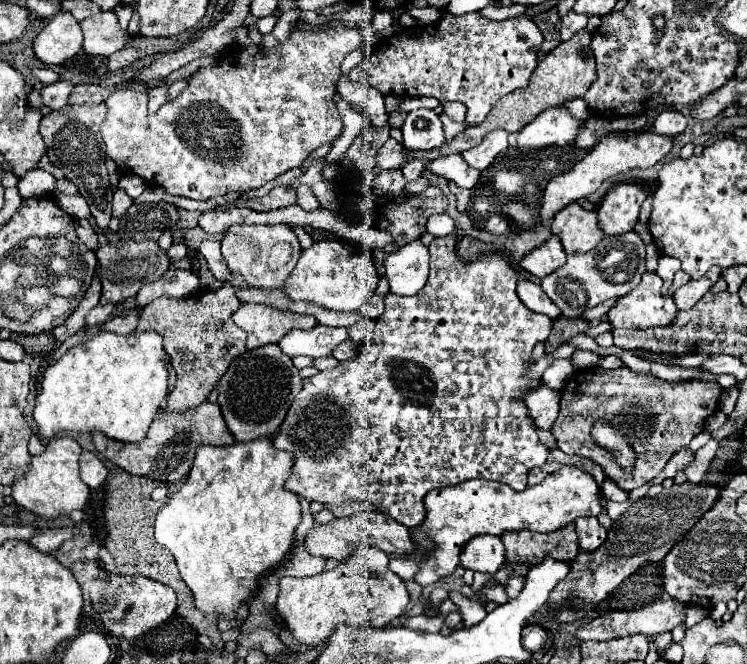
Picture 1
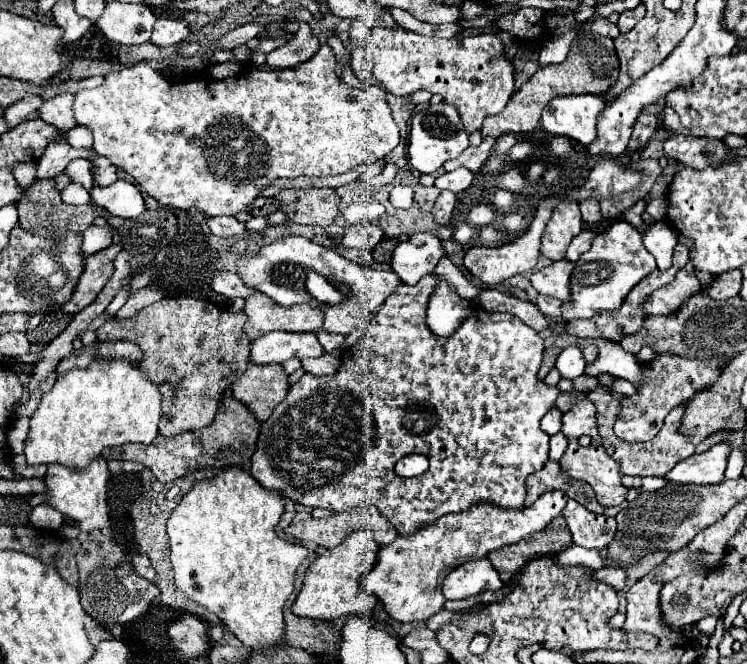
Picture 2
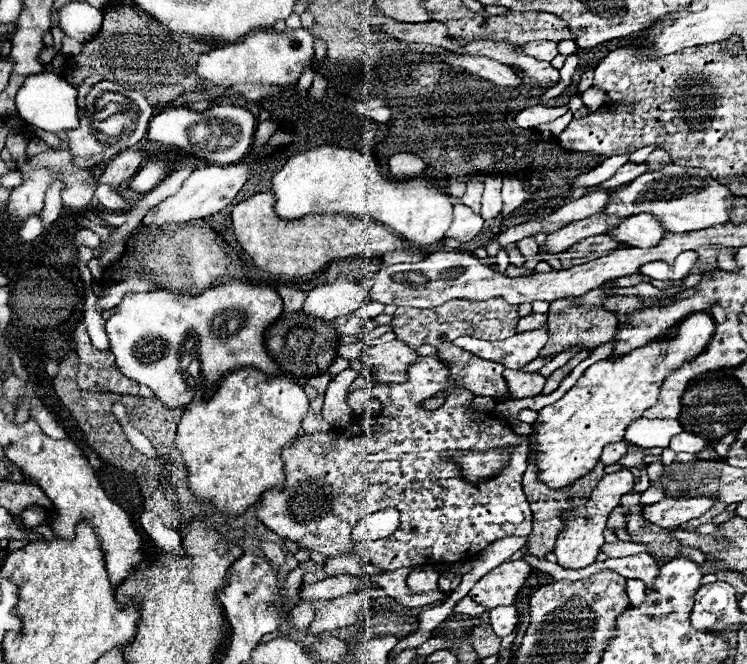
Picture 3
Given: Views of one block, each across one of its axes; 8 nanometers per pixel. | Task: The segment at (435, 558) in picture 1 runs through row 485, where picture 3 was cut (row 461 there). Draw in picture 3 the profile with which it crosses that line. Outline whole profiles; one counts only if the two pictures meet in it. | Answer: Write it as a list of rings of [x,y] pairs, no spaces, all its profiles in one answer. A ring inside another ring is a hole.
[[[694,312],[670,338],[652,340],[618,360],[606,358],[592,364],[558,402],[542,408],[538,412],[538,422],[532,424],[532,434],[536,434],[538,444],[536,464],[540,480],[558,490],[592,470],[600,460],[602,448],[624,440],[628,424],[642,418],[644,410],[658,404],[668,374],[696,358],[696,354],[708,346],[714,332],[714,318],[708,312]],[[486,452],[486,454],[460,454],[460,458],[456,458],[456,462],[460,462],[460,468],[464,470],[464,474],[468,474],[468,478],[472,478],[472,482],[476,482],[476,478],[492,478],[492,474],[500,472],[504,464],[508,464],[510,452]]]

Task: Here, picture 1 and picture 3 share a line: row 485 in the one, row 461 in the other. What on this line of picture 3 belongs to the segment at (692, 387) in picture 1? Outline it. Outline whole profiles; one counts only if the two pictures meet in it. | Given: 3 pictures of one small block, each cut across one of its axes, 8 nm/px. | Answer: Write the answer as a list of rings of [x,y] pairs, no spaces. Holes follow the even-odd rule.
[[[630,446],[628,448],[628,452],[618,460],[618,464],[622,464],[622,466],[628,466],[628,468],[636,468],[636,470],[646,470],[648,468],[648,464],[644,464],[642,460],[646,458],[648,454],[646,452],[642,452],[642,448],[640,446]]]

